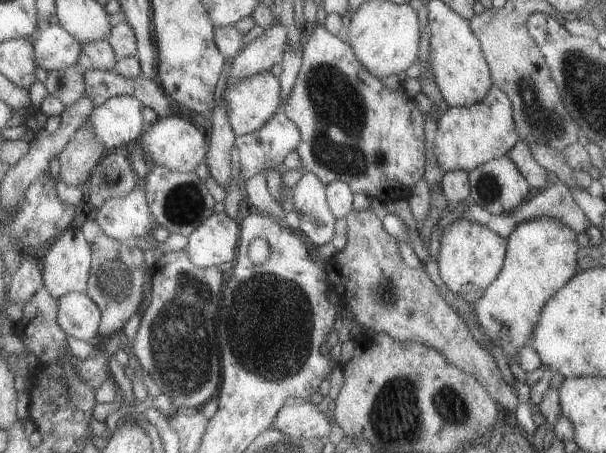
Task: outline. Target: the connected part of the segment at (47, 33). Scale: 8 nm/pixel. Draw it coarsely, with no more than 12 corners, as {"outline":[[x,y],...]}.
{"outline":[[59,23],[33,43],[47,73],[77,65],[83,44]]}

